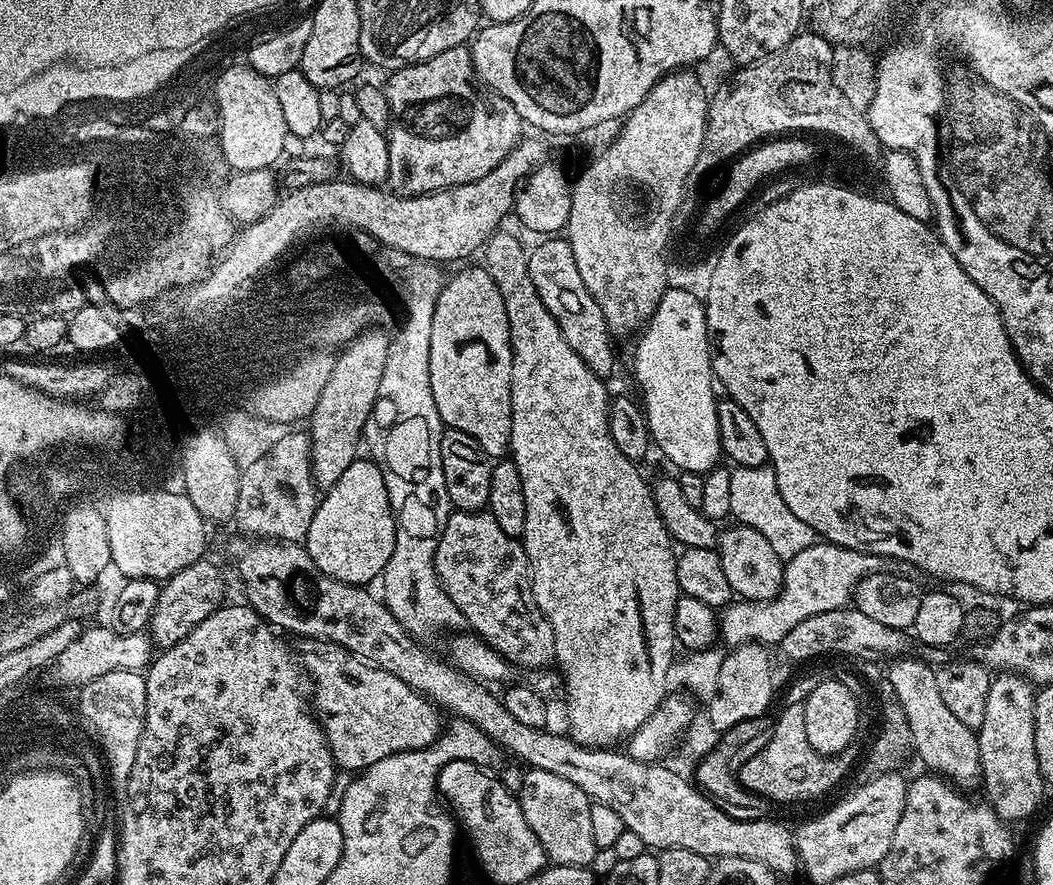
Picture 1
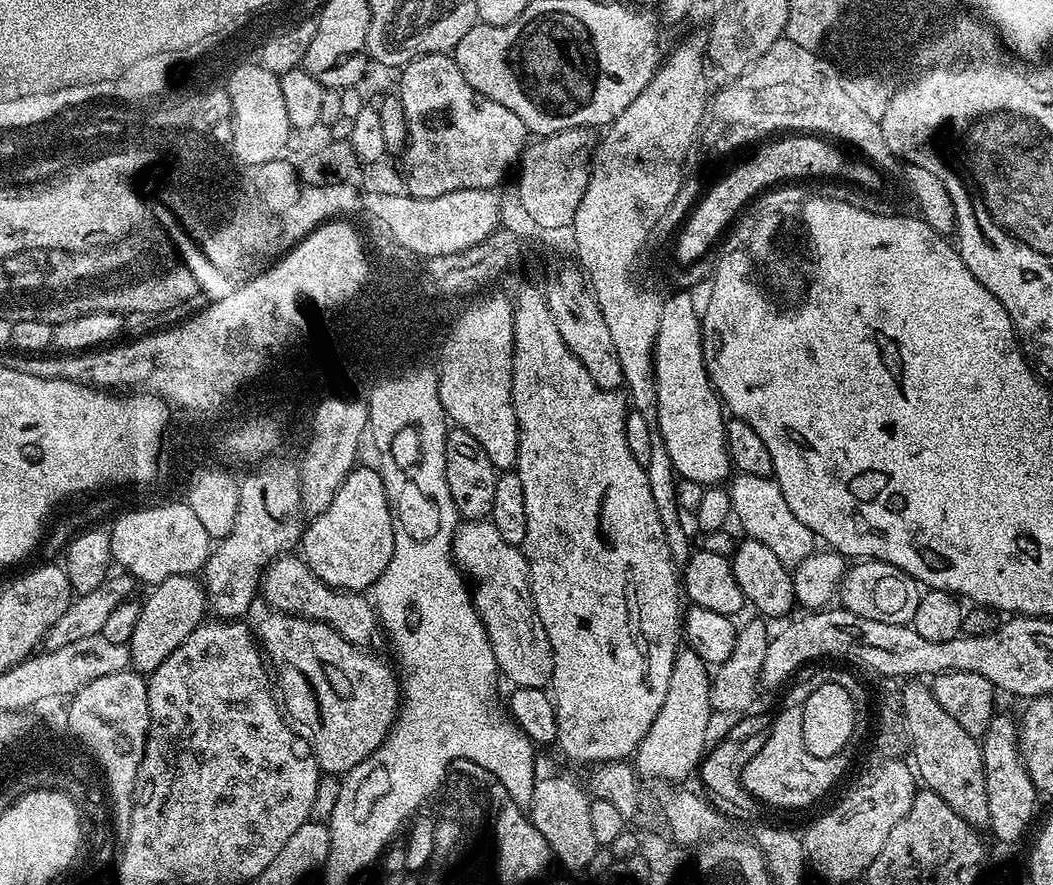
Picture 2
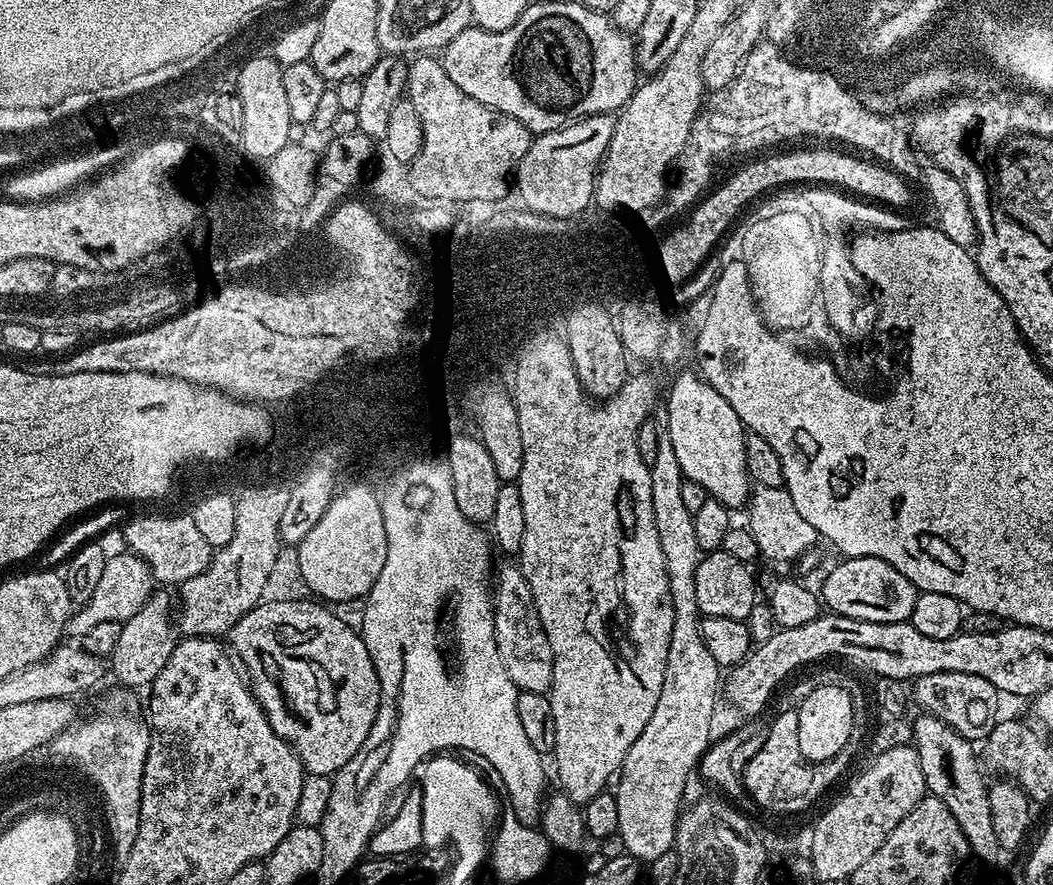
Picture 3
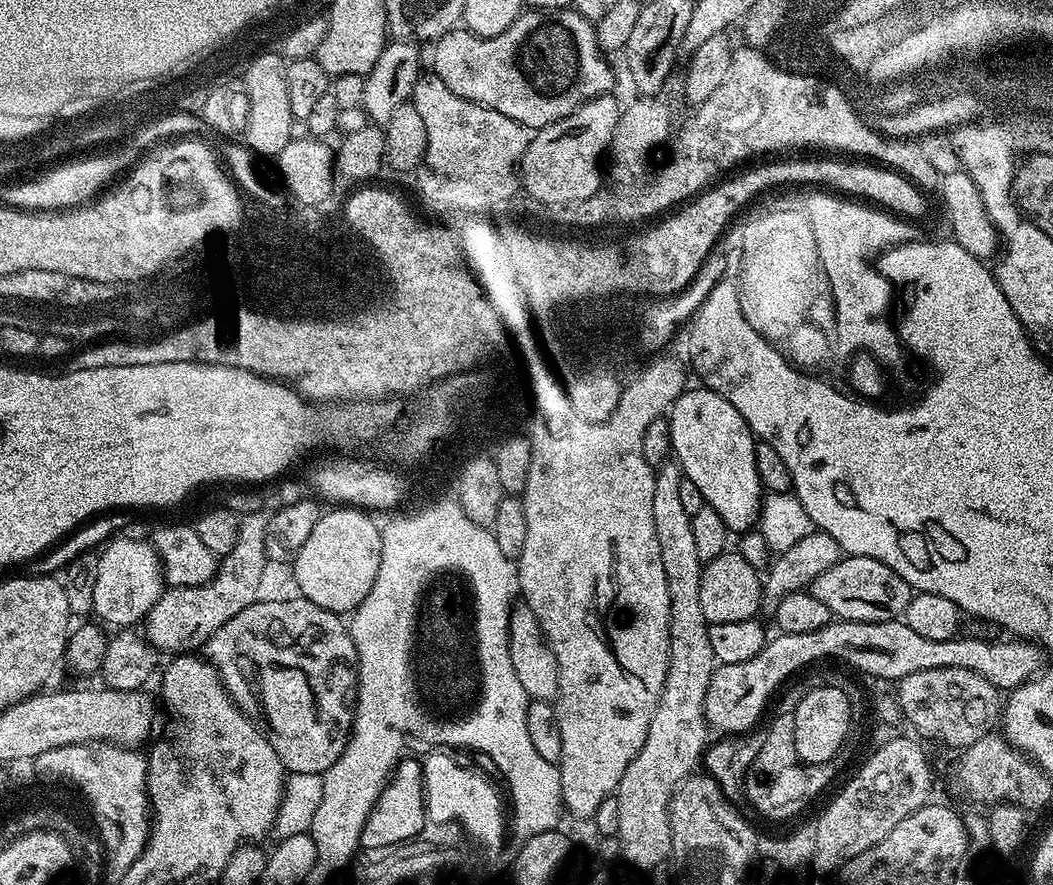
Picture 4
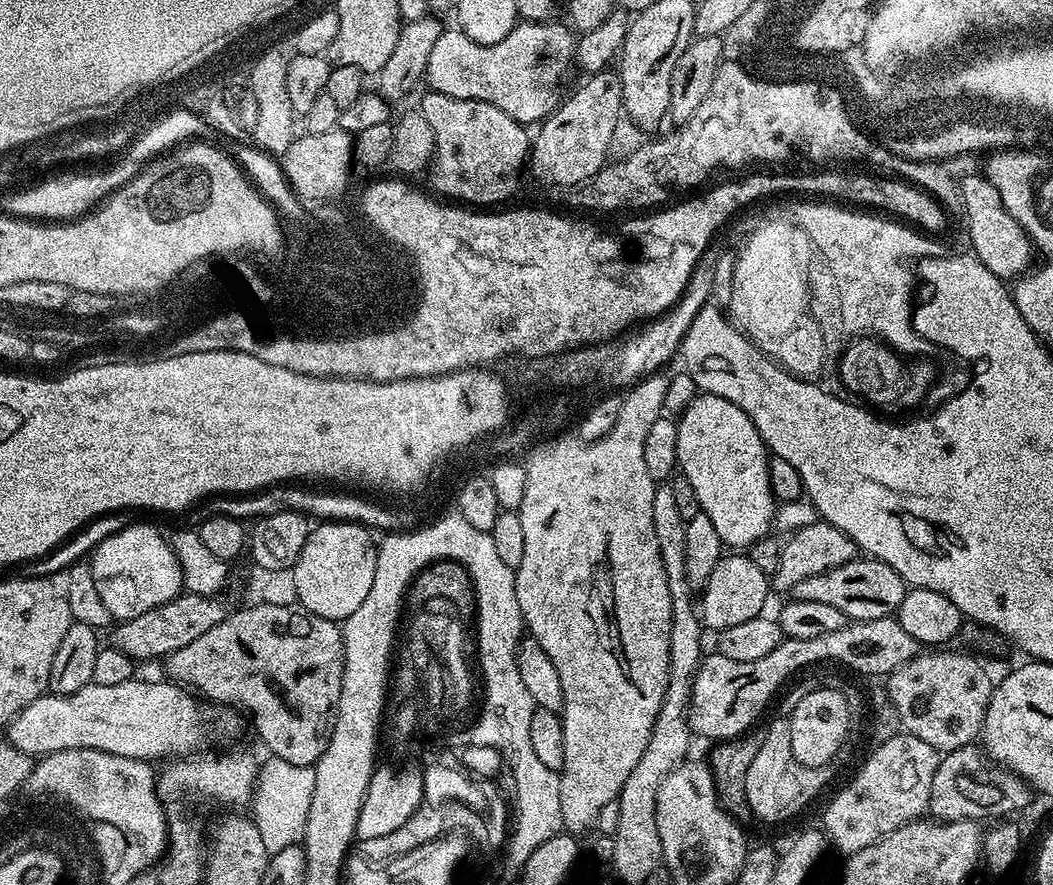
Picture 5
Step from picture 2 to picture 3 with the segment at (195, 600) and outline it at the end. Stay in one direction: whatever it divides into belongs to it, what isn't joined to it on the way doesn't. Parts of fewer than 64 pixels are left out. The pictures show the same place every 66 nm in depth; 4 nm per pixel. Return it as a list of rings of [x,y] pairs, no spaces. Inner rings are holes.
[[[153,591],[142,610],[138,610],[138,614],[120,625],[118,642],[114,642],[114,650],[110,655],[110,672],[113,672],[127,689],[147,689],[151,686],[154,678],[162,674],[162,666],[166,666],[170,654],[176,649],[178,632],[174,627],[174,600],[164,592],[167,591]]]

